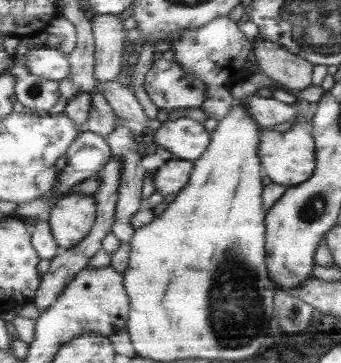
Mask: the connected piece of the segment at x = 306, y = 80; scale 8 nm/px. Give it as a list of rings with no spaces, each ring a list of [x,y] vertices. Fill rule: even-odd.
[[[257,40],[251,44],[253,57],[261,73],[265,73],[283,89],[300,90],[311,84],[311,63],[276,43]]]

